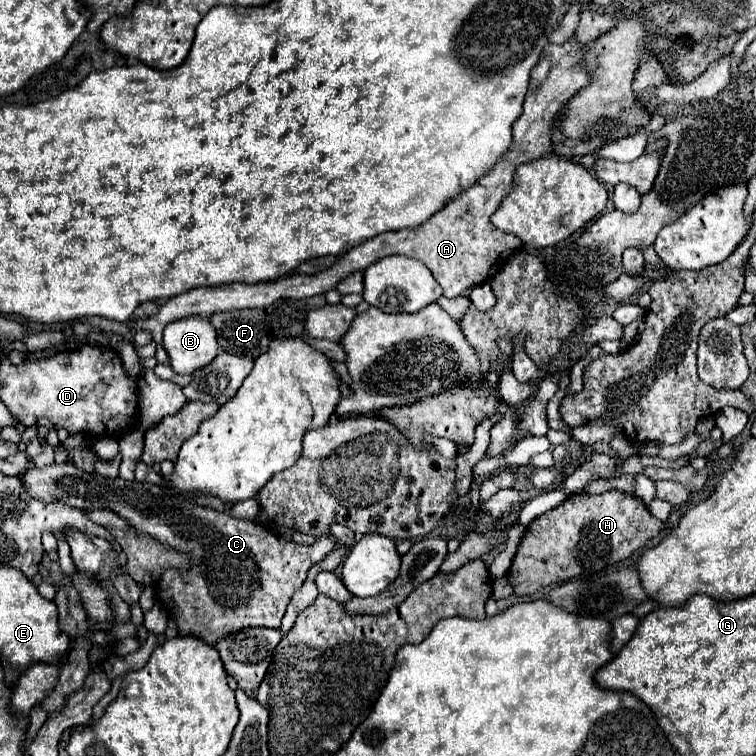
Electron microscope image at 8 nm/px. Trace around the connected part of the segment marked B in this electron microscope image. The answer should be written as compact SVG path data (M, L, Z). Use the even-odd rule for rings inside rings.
M186 317L164 329L164 349L178 375L192 375L218 355L216 331L204 317Z

